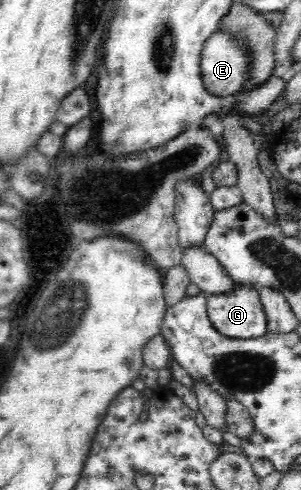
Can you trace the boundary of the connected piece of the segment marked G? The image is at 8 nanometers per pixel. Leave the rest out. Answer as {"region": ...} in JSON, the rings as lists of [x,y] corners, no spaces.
{"region":[[[241,285],[227,294],[206,295],[210,321],[217,332],[237,339],[255,339],[266,333],[265,313],[258,290]]]}

